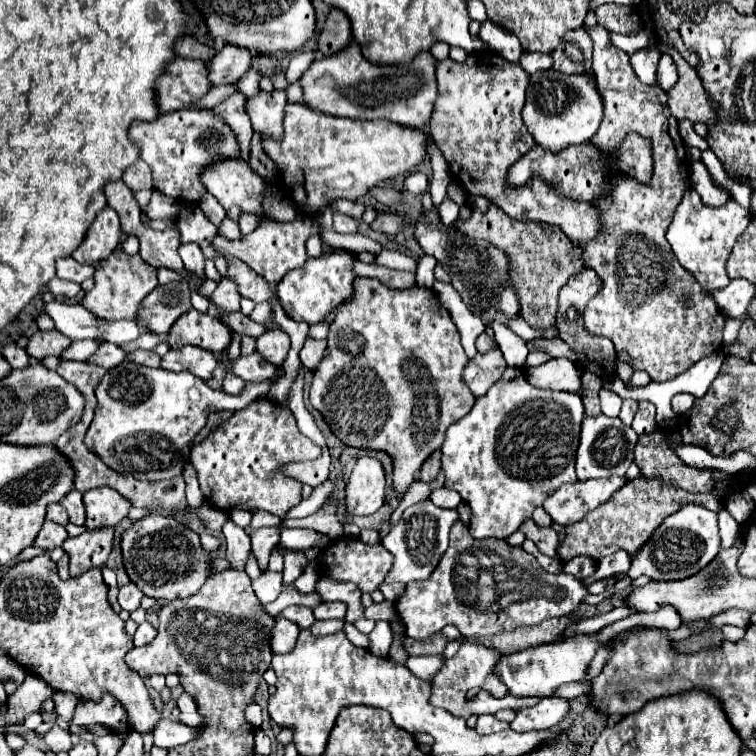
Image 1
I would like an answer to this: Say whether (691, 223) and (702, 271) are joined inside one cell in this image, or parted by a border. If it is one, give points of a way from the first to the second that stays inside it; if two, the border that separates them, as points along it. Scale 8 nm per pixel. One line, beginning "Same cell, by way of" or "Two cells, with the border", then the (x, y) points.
Same cell, by way of (698, 247)

